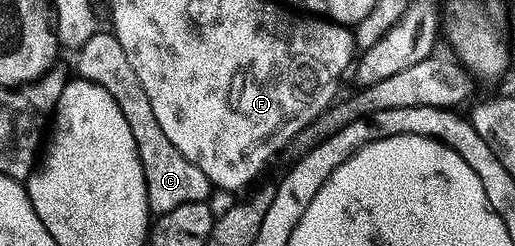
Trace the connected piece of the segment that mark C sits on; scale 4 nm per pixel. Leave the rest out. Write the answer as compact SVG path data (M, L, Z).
M113 32L94 33L92 39L88 39L88 43L84 43L84 47L76 51L76 57L78 57L77 76L104 87L104 91L108 91L108 95L116 99L116 107L124 111L128 127L132 127L132 139L136 139L140 163L144 167L151 214L167 213L184 203L209 202L212 186L208 175L204 175L204 171L200 171L196 163L184 159L184 155L180 155L180 151L172 147L172 139L164 135L160 123L156 123L152 103L148 103L148 95L144 95L144 87L140 87L140 79L136 79L136 71L132 71L132 63L128 63L128 55L124 55L124 47L120 47Z

